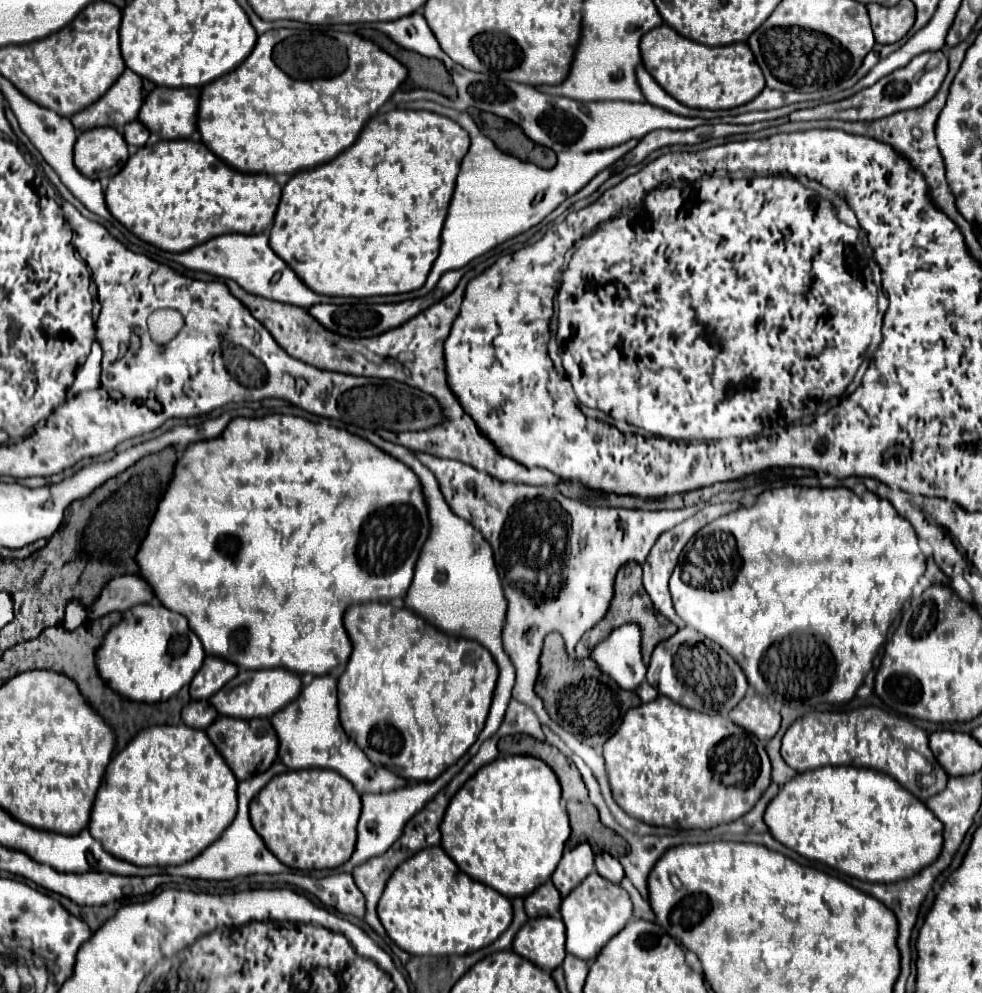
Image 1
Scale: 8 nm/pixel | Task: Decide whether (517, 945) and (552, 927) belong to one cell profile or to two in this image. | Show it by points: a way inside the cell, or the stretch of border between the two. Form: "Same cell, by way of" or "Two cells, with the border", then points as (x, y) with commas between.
Same cell, by way of (525, 933), (541, 922)

